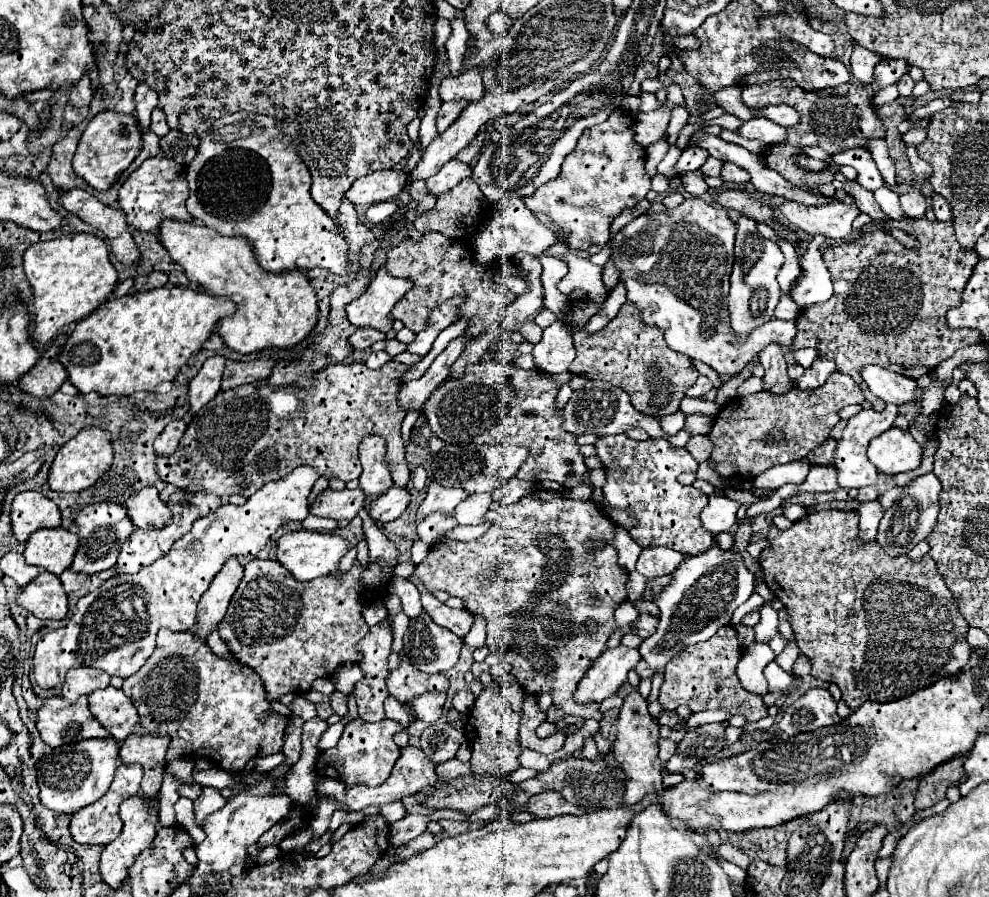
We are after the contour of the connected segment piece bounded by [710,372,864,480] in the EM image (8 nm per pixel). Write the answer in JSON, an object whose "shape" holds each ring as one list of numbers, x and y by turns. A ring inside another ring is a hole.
{"shape":[[832,372,824,386,814,390,802,390,792,386,786,394,770,394,756,392,742,398,732,398,716,416,716,422,710,430,710,438,714,442,712,460,728,462,736,466,738,476,746,480,756,478,766,468,774,464,788,464,794,460,804,460,812,450,824,444,830,438,832,428,840,422,838,412,848,404,862,404,864,394,860,386,842,372],[786,422,786,442,776,446,766,446,762,438]]}

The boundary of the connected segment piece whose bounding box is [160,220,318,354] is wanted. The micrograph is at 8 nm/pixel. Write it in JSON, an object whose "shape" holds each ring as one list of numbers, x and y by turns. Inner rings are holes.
{"shape":[[168,220,160,226,160,242,190,280,214,296,228,296,236,302,236,314,218,324,218,334,230,350,240,354,254,354,266,348,288,350,306,340,316,328,318,298,308,278,300,270,290,270,280,276,260,270,252,246,248,246,244,238,220,236,198,222]]}

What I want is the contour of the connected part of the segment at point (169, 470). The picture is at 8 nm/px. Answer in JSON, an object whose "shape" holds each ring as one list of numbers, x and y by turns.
{"shape":[[396,360,386,362,380,370,370,370,366,364,332,364,316,374,316,386,312,390,302,390,296,386,272,388,266,380,244,384,234,390,218,392,188,424,178,448,170,456,156,456,158,476,182,490,204,490,220,498,240,494,250,498,266,482,284,478,298,466,314,466,316,470,326,468,326,480,340,478,350,482,360,476,358,446,366,434,378,434,386,440,386,464,392,472,392,480,398,486,408,486,410,470,404,460,404,444,400,438,400,424,404,414,396,406,396,390,400,388,400,376,406,372,406,364]]}

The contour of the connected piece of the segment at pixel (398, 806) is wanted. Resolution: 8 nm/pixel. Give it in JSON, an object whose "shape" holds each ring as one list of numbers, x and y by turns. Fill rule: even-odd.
{"shape":[[402,802,384,804,384,806,380,806,380,812,384,814,384,818,386,818,388,824,392,824,392,822,396,822,396,820,400,820,400,818,406,816,406,810,404,810,404,804]]}

